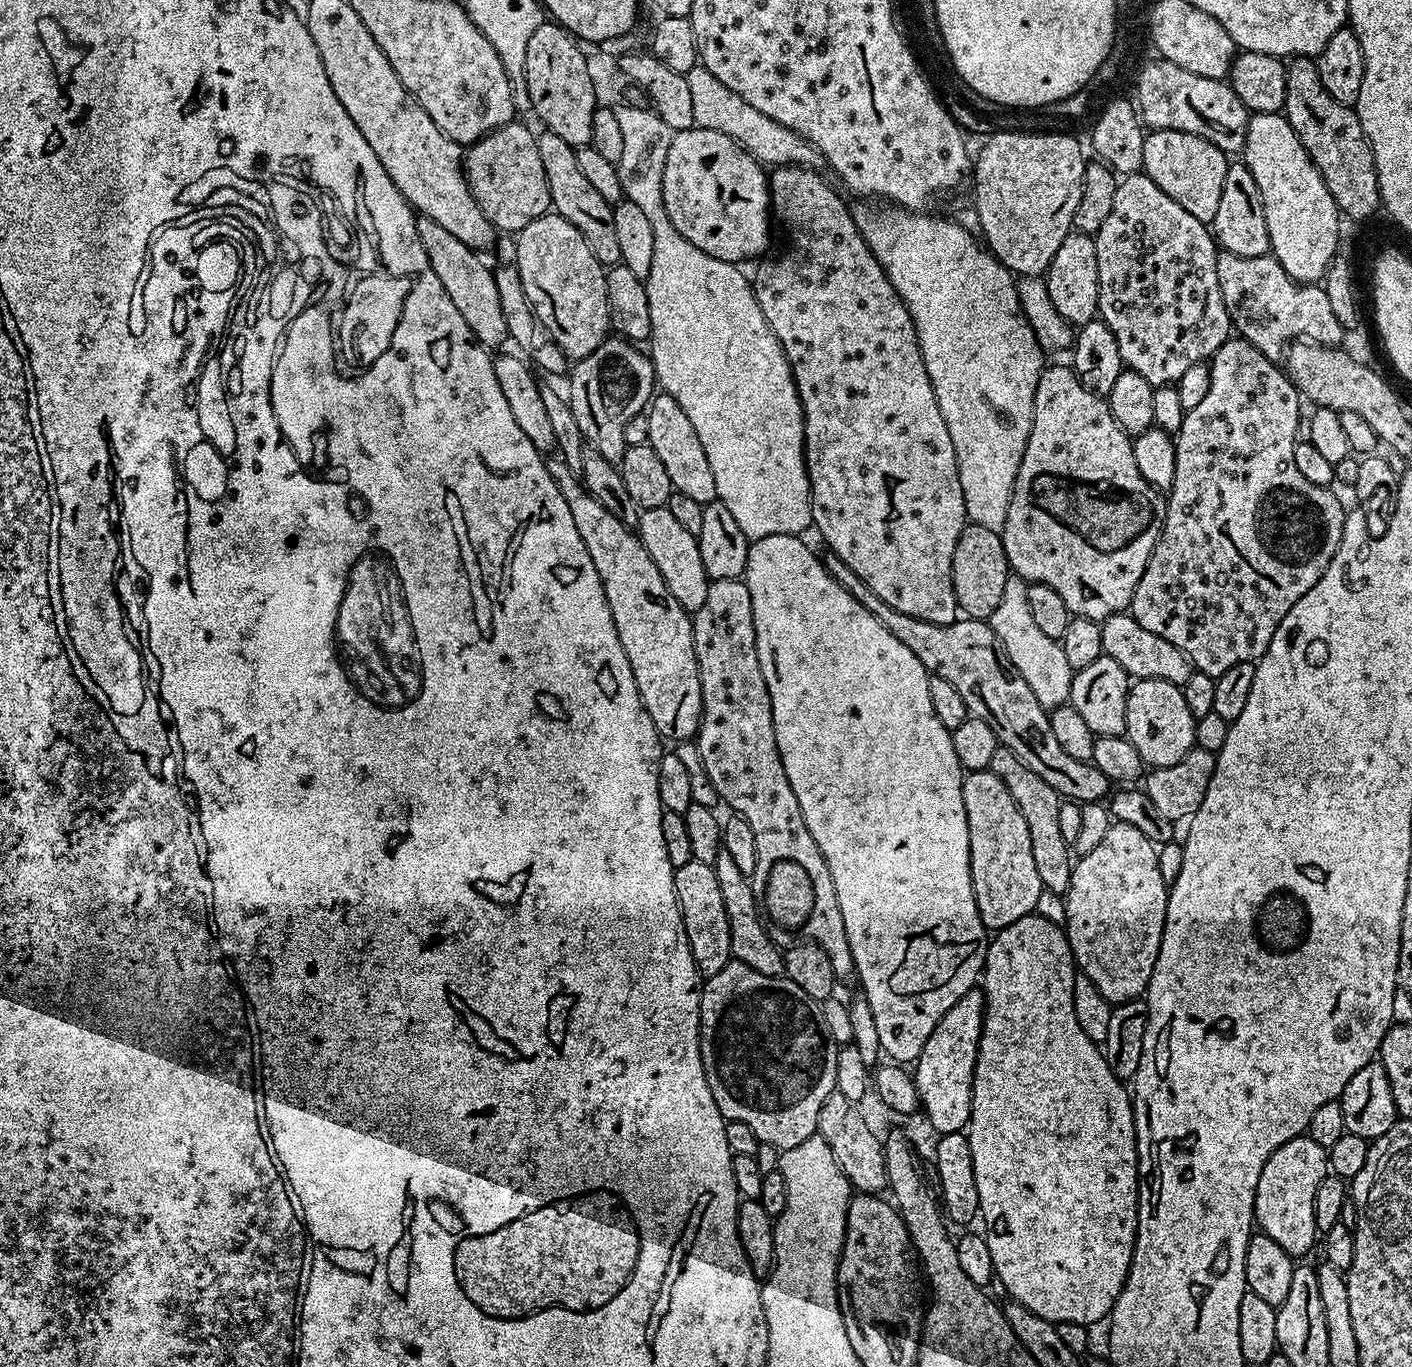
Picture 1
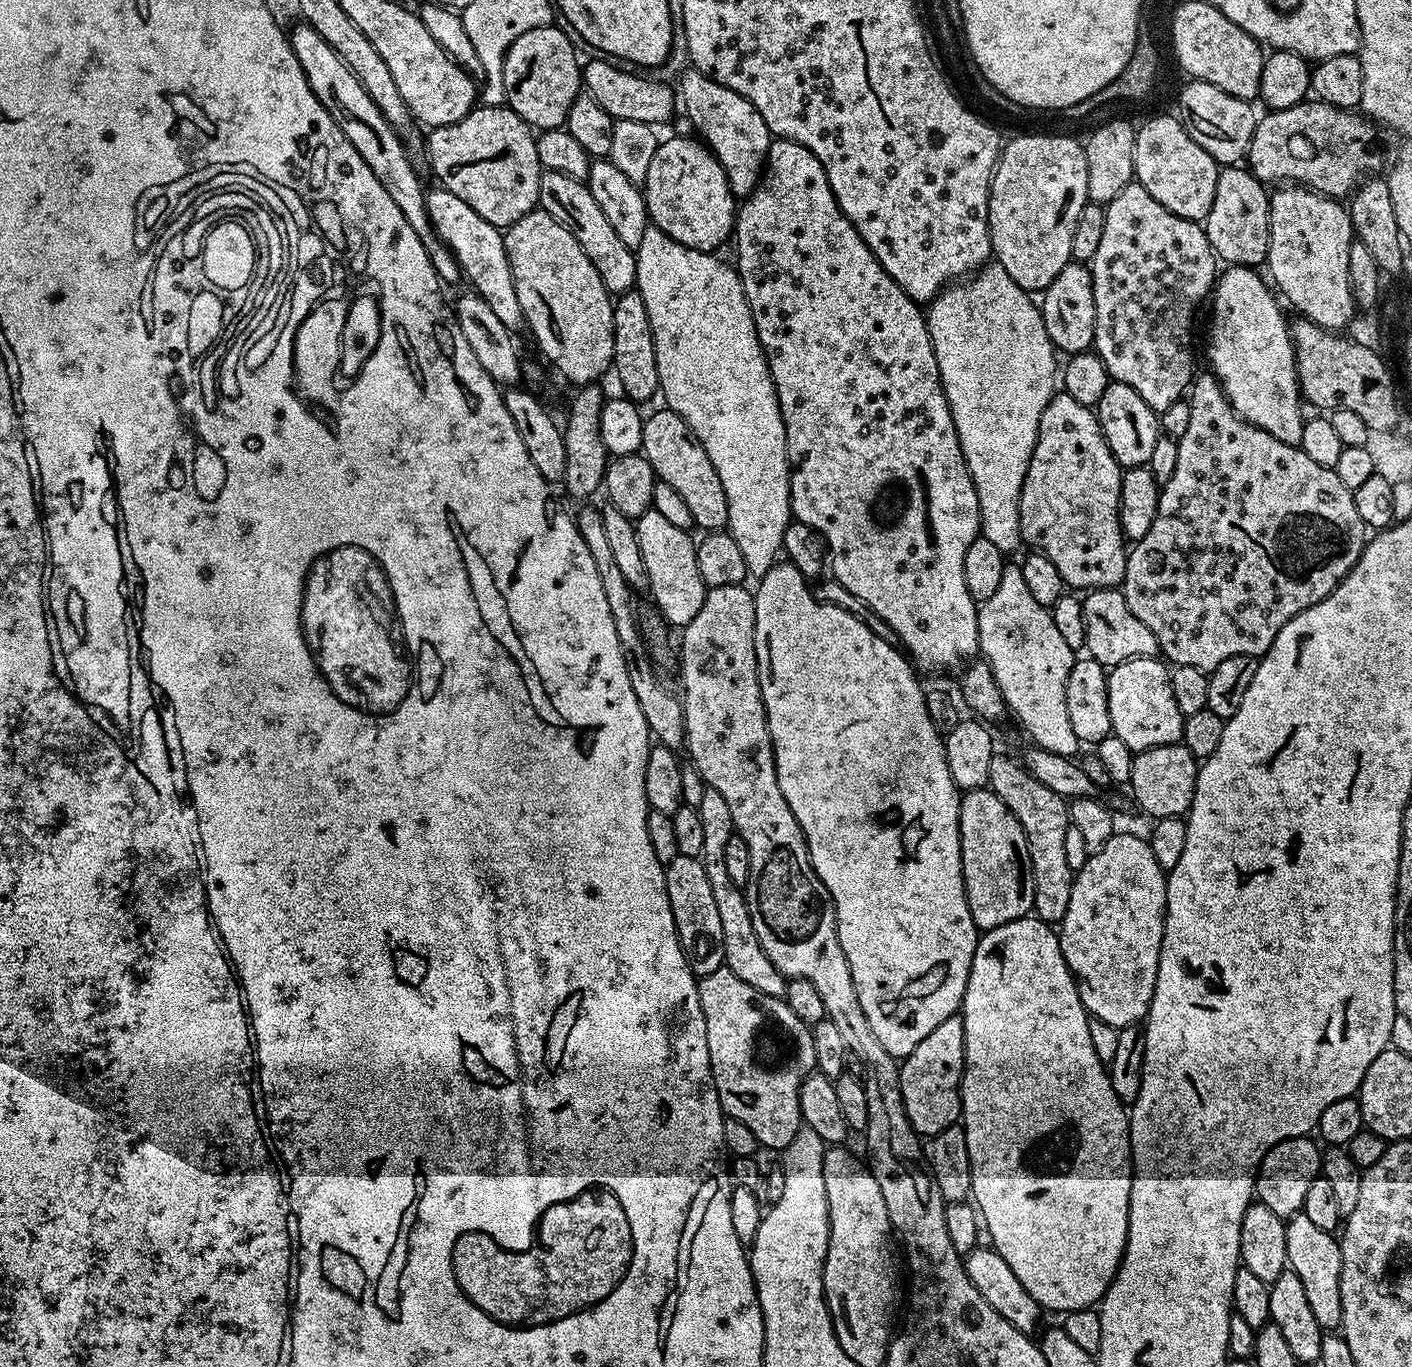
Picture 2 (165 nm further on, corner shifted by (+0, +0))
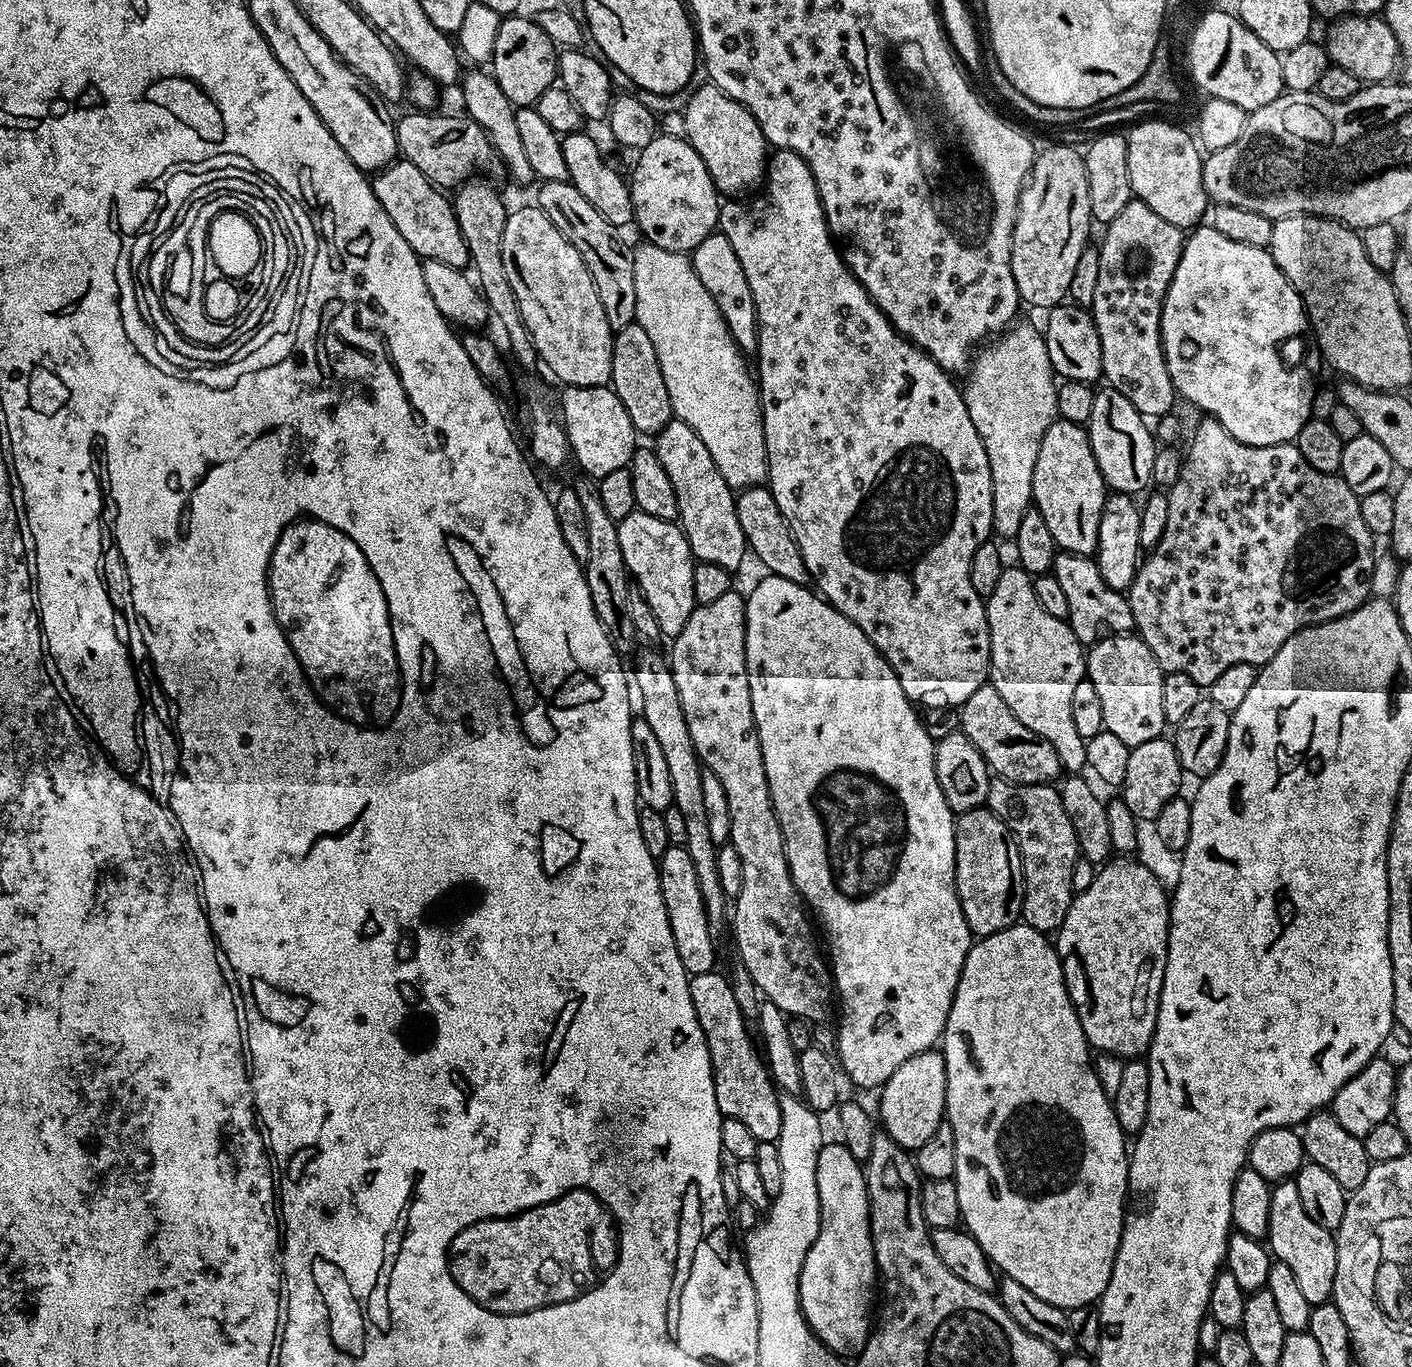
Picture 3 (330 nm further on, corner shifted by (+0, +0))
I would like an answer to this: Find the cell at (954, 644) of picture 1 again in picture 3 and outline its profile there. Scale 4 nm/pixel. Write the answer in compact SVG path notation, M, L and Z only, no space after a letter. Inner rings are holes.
M767 486L743 489L736 496L738 522L742 526L742 534L746 538L751 555L760 559L765 573L781 576L795 584L807 585L810 577L806 570L806 562L802 562L802 554L798 550L795 538L792 537L790 526L778 510L778 502L774 502L772 491Z

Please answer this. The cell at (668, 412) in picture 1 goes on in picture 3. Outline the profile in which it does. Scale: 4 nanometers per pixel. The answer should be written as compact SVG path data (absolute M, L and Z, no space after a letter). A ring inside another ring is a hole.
M673 418L661 432L655 433L654 451L662 470L670 477L670 486L674 486L674 498L678 498L678 523L684 529L684 537L690 546L693 557L699 562L714 562L729 570L749 555L750 549L742 534L738 522L736 496L734 489L722 478L710 450L702 443L702 438L686 426L686 422Z

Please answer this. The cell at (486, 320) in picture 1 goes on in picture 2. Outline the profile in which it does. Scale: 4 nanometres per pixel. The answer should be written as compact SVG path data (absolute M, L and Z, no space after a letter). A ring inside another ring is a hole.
M303 22L297 23L292 30L293 32L290 32L292 49L306 74L306 82L310 82L310 90L314 90L318 102L322 102L322 106L330 114L330 118L334 118L334 122L340 127L342 134L346 134L346 138L350 138L350 146L354 146L354 150L358 150L358 154L362 154L362 162L366 162L366 166L370 166L370 170L374 170L374 178L378 178L378 182L382 182L382 190L386 190L386 194L390 194L394 206L398 206L398 210L402 210L402 218L406 218L406 222L410 222L410 230L414 230L414 234L418 234L441 281L445 285L454 283L456 279L459 281L462 273L454 254L436 237L436 231L432 229L432 223L428 217L426 188L420 185L420 180L416 177L416 170L408 161L408 152L404 149L403 142L400 141L401 133L393 128L390 122L386 122L382 110L378 110L378 106L374 106L374 98L370 98L370 94L366 94L362 82L358 82L358 78L350 70L350 66L346 62L342 62L342 58L330 46L330 42L326 42L326 38L322 38L322 34L318 34L318 30L314 30Z

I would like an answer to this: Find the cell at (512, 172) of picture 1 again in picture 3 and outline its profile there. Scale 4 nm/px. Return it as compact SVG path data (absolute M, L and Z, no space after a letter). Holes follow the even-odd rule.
M412 110L409 116L395 121L396 146L399 155L414 162L429 182L444 190L452 190L471 181L475 172L488 168L497 159L487 134L478 122L468 119L467 115L435 116L432 110ZM449 188L449 189L448 189Z

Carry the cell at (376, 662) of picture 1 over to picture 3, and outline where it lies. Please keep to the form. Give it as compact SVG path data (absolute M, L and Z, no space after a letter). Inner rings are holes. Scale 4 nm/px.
M293 520L282 530L272 561L268 563L268 591L272 594L276 620L304 667L304 677L322 703L351 724L378 729L392 720L400 720L408 680L404 680L404 663L400 661L402 654L396 644L392 604L388 604L384 580L374 578L366 554L362 554L350 537L321 520Z

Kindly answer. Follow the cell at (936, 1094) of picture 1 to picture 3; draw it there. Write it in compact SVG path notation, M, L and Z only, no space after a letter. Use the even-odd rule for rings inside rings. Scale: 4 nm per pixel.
M929 1050L914 1054L914 1058L906 1058L906 1062L902 1062L902 1066L898 1066L894 1074L890 1074L878 1095L878 1120L883 1131L903 1148L915 1150L922 1146L922 1142L927 1142L930 1134L934 1134L934 1130L938 1130L938 1126L946 1120L946 1062L943 1051Z

